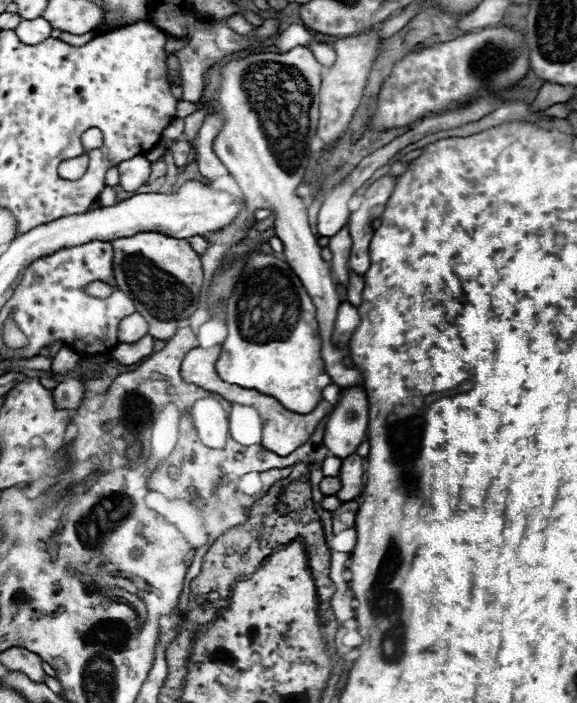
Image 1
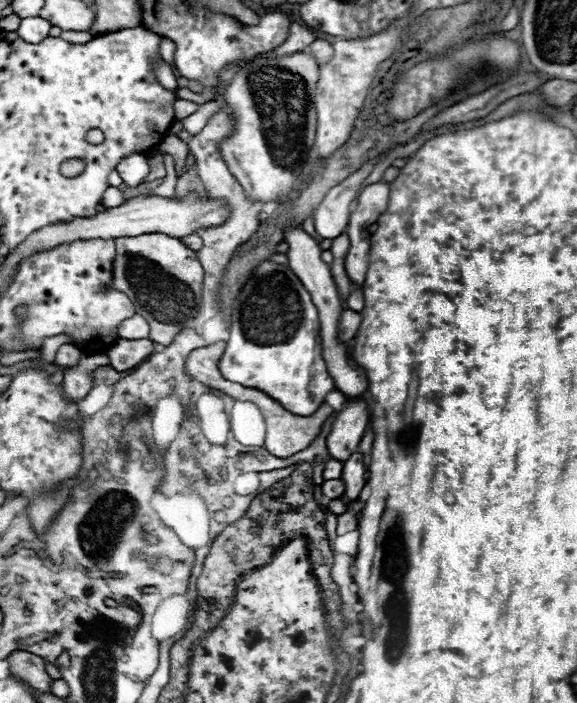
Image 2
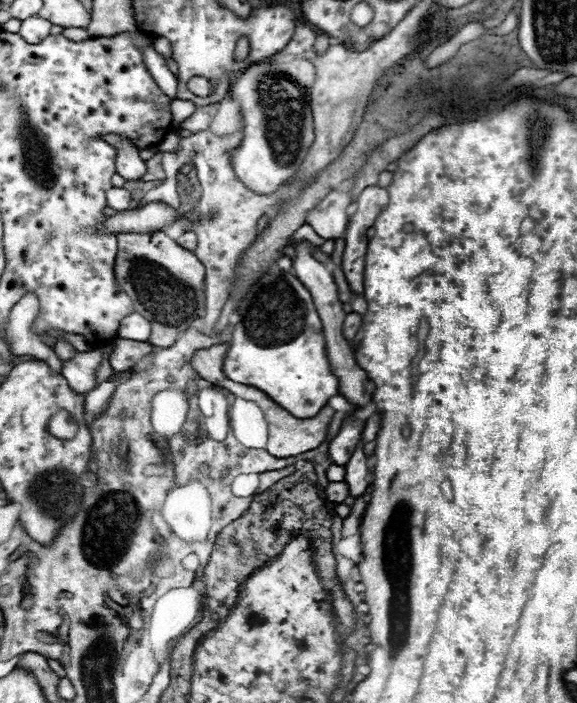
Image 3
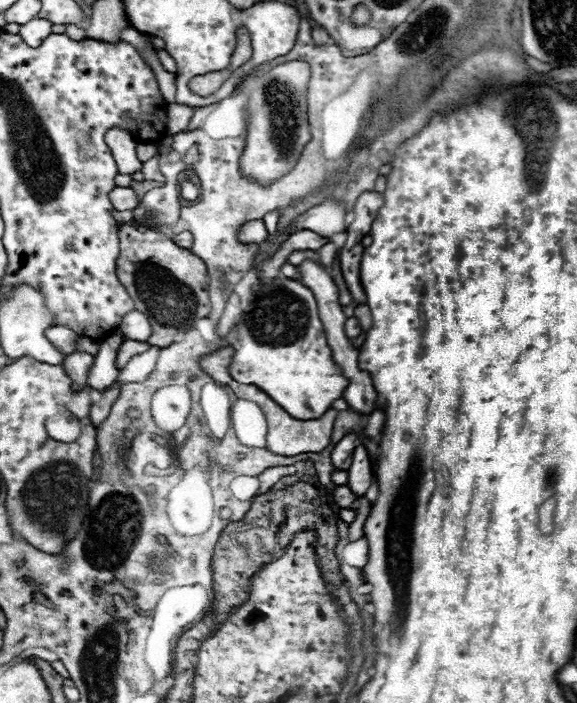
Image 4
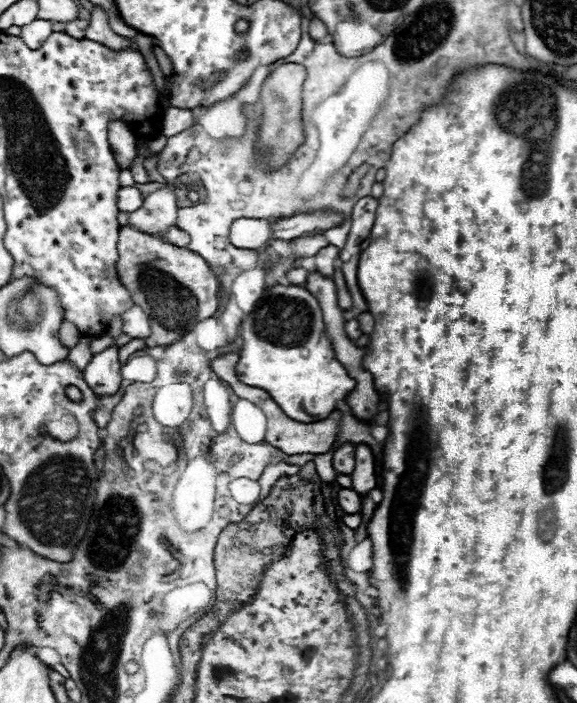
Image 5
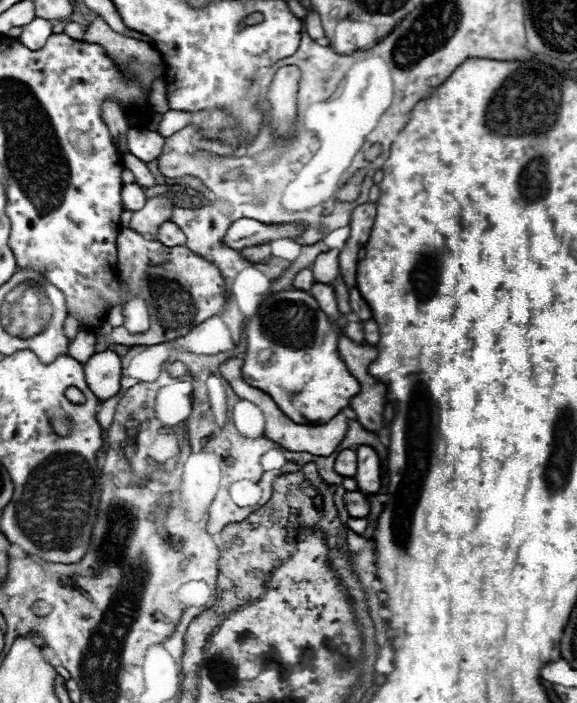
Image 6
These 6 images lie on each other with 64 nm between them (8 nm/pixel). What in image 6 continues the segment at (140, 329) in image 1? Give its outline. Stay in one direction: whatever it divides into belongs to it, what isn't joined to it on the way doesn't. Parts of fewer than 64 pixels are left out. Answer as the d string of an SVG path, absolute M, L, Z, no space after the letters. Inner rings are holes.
M130 298L124 306L124 326L130 334L144 334L150 328L150 316L144 300Z

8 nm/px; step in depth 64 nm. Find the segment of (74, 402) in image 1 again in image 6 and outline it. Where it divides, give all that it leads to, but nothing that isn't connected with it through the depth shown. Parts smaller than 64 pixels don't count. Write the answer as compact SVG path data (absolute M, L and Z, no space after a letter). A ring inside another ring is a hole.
M80 328L76 338L68 346L68 354L72 358L78 358L78 362L86 364L90 356L94 356L94 344L96 344L96 334L88 328Z

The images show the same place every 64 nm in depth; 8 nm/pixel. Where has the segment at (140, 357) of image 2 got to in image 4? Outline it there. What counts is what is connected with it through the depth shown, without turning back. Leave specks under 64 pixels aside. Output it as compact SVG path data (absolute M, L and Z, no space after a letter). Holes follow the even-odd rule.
M124 340L118 348L118 358L116 358L116 366L118 370L122 370L122 366L126 366L130 362L130 358L134 358L134 354L142 354L150 348L148 342L138 342L138 340Z

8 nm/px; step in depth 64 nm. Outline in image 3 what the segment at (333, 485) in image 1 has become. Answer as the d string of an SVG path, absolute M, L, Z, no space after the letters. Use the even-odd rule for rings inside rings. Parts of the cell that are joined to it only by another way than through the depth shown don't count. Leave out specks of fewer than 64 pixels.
M330 482L324 492L330 502L346 502L346 498L350 496L346 482Z

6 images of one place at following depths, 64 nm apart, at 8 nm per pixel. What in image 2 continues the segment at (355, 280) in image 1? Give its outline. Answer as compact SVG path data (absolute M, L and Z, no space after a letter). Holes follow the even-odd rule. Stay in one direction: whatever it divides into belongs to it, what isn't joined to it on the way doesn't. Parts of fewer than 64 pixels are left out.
M354 284L354 288L352 288L352 292L350 292L350 296L348 296L346 302L348 302L350 310L360 312L364 308L364 296L362 296L362 288L358 284Z

